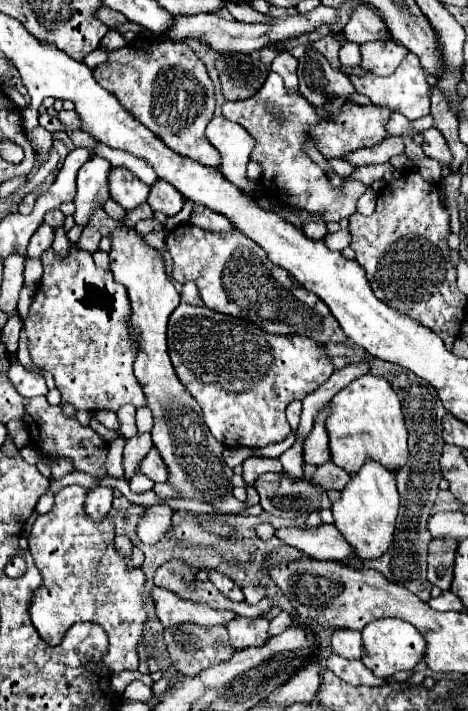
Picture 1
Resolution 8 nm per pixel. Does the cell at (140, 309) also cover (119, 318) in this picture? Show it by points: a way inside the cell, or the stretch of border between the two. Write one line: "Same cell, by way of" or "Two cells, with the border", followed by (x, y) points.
Two cells, with the border (110, 270), (115, 277), (115, 282), (125, 286), (128, 292), (131, 305), (130, 329), (138, 348), (134, 363), (134, 375), (139, 381), (144, 394)

